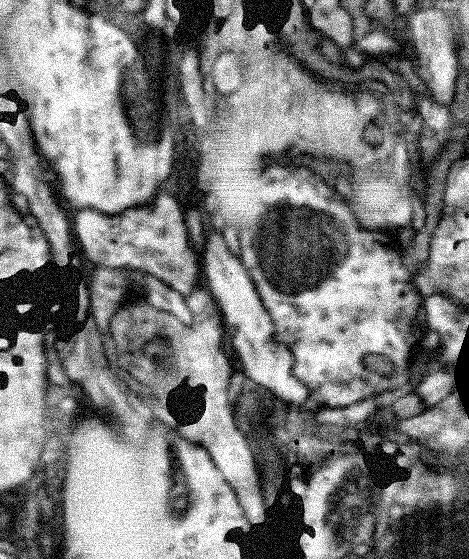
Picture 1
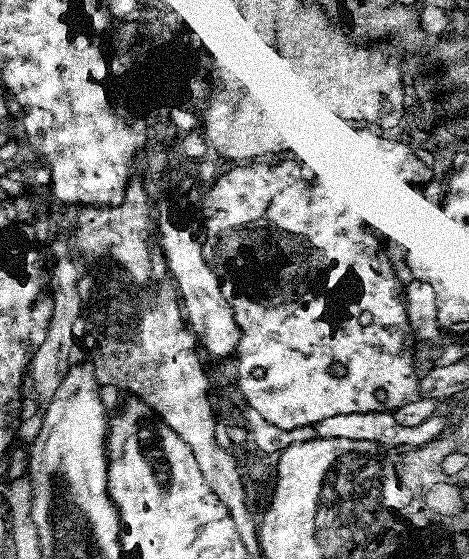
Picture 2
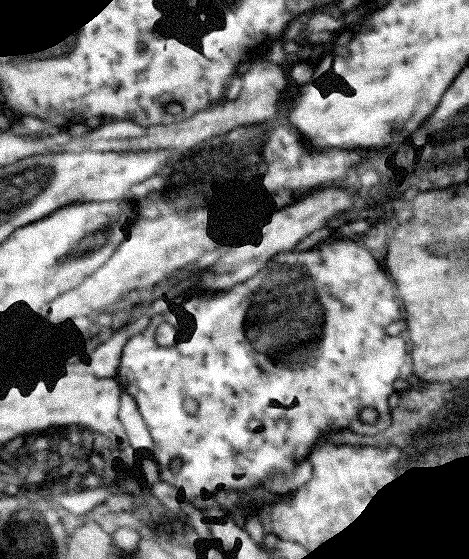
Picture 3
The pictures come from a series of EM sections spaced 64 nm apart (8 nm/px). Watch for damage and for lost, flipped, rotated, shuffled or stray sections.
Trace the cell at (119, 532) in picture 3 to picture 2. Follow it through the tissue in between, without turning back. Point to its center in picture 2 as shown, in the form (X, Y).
(457, 462)

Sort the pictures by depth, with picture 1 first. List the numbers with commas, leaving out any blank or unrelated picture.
1, 2, 3

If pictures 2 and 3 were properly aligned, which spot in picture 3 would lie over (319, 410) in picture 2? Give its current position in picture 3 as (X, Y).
(146, 404)

